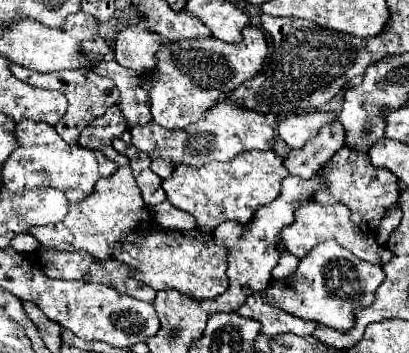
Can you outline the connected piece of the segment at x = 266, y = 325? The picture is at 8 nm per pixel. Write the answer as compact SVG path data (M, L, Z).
M248 293L246 303L238 309L238 315L250 317L262 325L260 333L276 335L276 333L296 333L296 335L312 335L314 321L306 321L302 317L294 317L278 307L272 307L262 299L262 293Z

